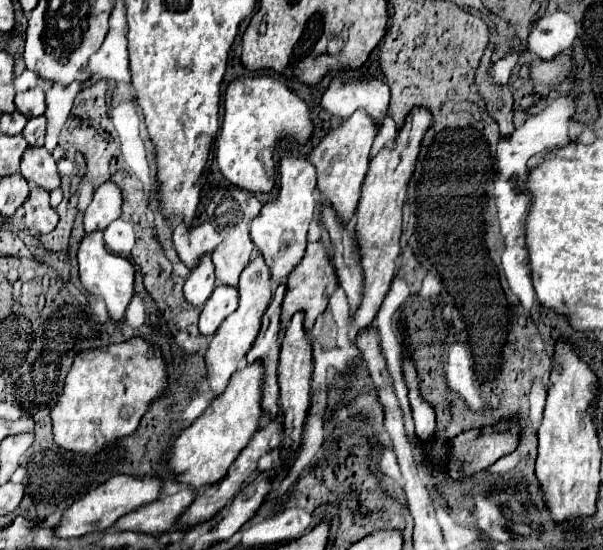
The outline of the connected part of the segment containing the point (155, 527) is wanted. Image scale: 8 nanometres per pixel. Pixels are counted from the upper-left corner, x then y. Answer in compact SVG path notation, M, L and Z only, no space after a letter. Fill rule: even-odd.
M183 488L173 496L159 498L159 502L151 502L131 514L125 514L111 530L143 530L143 534L163 534L163 530L173 528L175 520L193 502L193 498L193 490Z

